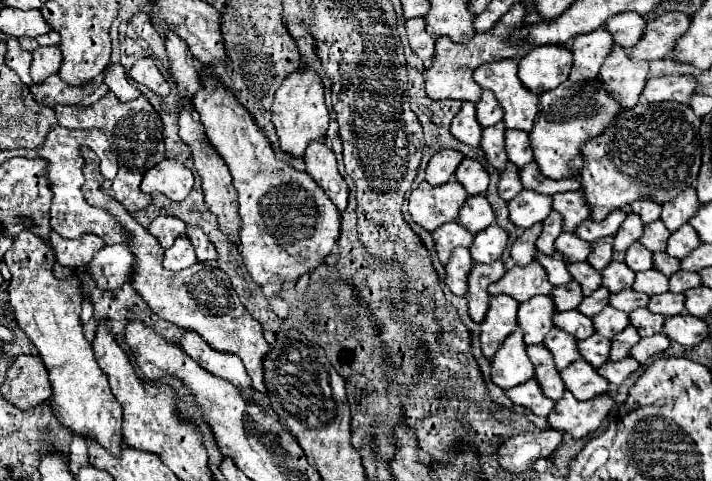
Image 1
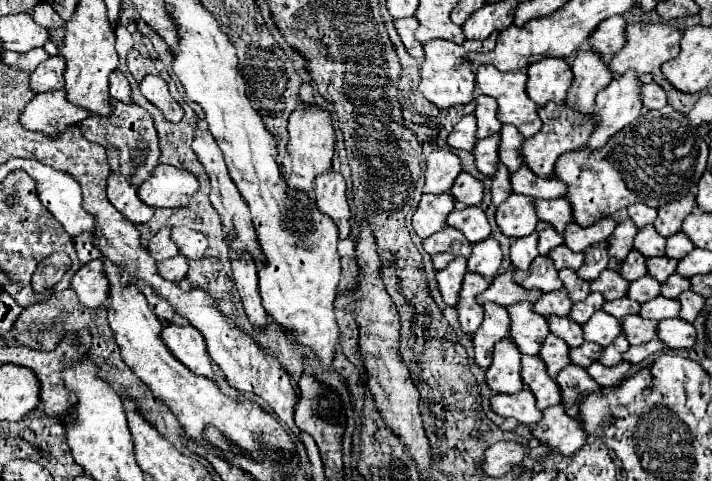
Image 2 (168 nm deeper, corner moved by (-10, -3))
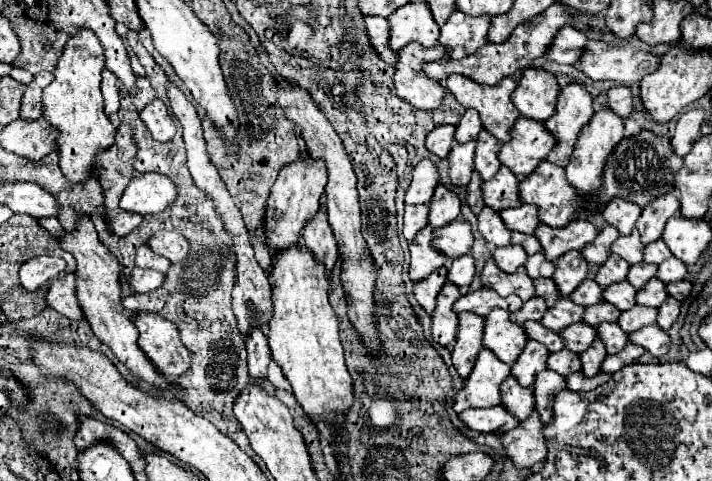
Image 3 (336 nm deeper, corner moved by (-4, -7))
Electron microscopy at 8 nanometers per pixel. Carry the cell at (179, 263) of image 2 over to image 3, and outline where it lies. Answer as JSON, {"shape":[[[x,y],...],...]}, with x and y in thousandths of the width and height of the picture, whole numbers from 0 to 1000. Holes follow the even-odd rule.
{"shape":[[[187,555],[181,572],[181,597],[187,609],[209,609],[221,601],[229,588],[229,568],[221,568],[215,559],[195,559]]]}

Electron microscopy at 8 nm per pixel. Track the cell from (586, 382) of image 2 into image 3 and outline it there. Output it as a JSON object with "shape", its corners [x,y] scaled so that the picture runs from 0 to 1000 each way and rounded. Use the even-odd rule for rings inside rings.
{"shape":[[[771,767],[754,775],[754,792],[749,796],[749,821],[751,821],[751,850],[760,867],[763,879],[771,879],[777,859],[774,859],[774,830],[794,809],[794,784],[785,775],[777,775]]]}

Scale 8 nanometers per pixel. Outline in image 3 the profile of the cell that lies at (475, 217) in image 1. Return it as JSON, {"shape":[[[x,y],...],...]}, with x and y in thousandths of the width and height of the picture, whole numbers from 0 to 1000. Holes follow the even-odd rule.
{"shape":[[[639,455],[636,464],[631,464],[619,476],[608,476],[605,505],[608,505],[608,518],[614,518],[628,538],[656,530],[664,509],[662,468],[650,455]]]}

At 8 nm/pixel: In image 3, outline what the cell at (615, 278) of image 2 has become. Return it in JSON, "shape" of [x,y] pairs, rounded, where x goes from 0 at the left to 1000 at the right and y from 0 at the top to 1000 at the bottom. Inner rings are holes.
{"shape":[[[822,580],[822,584],[819,584],[819,588],[799,613],[799,622],[805,622],[805,630],[810,630],[810,634],[824,638],[824,634],[836,634],[836,630],[841,630],[841,626],[847,622],[844,609],[847,609],[847,601],[844,601],[836,584]]]}

